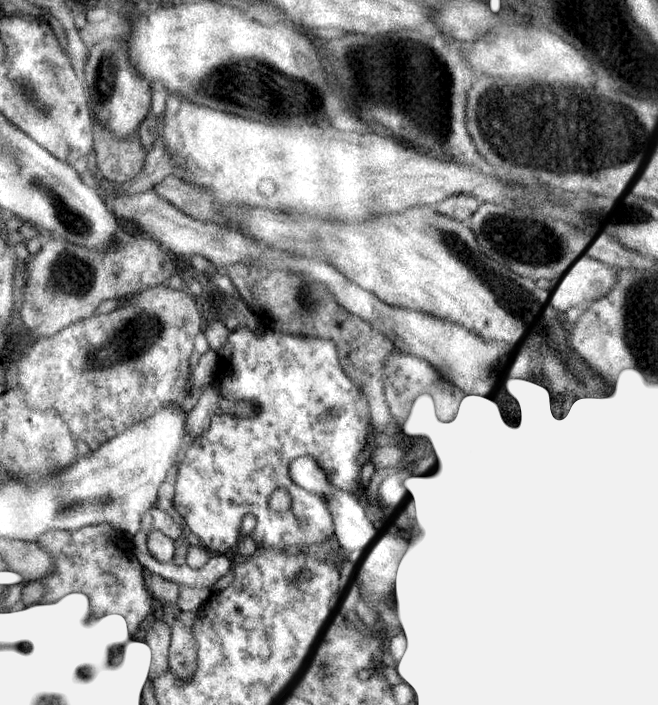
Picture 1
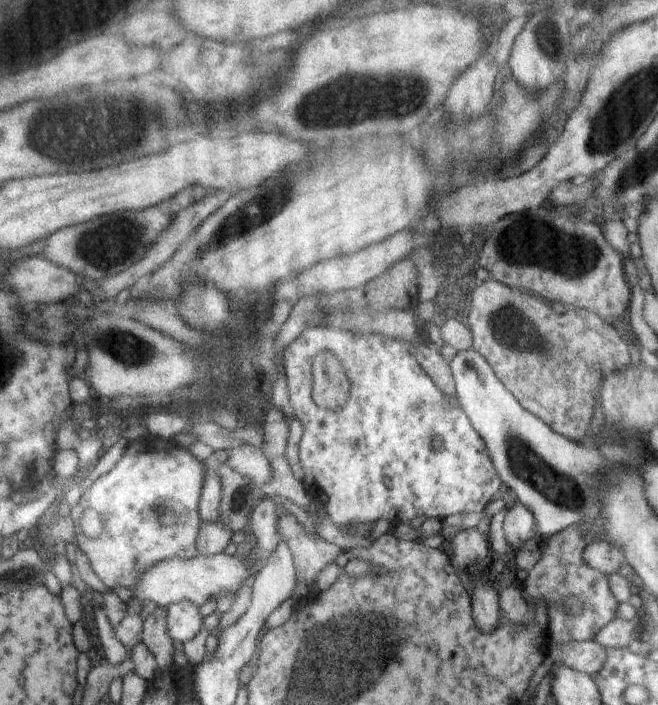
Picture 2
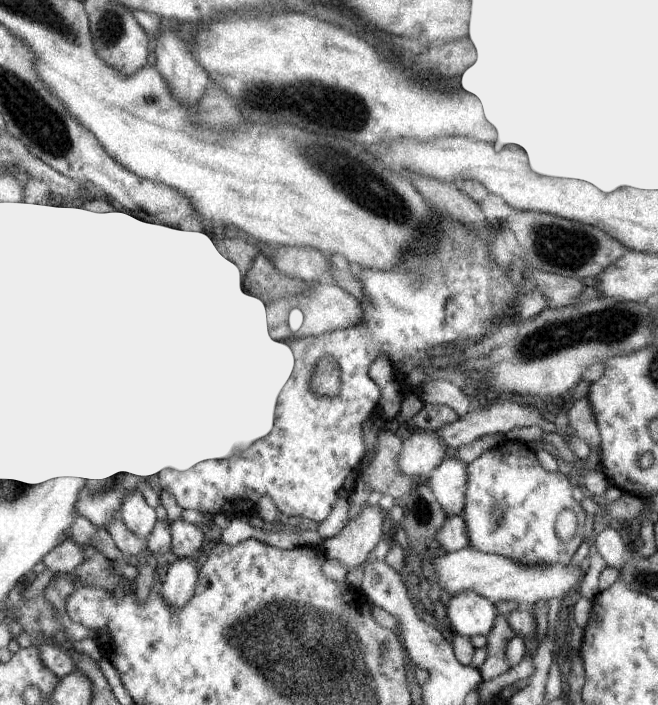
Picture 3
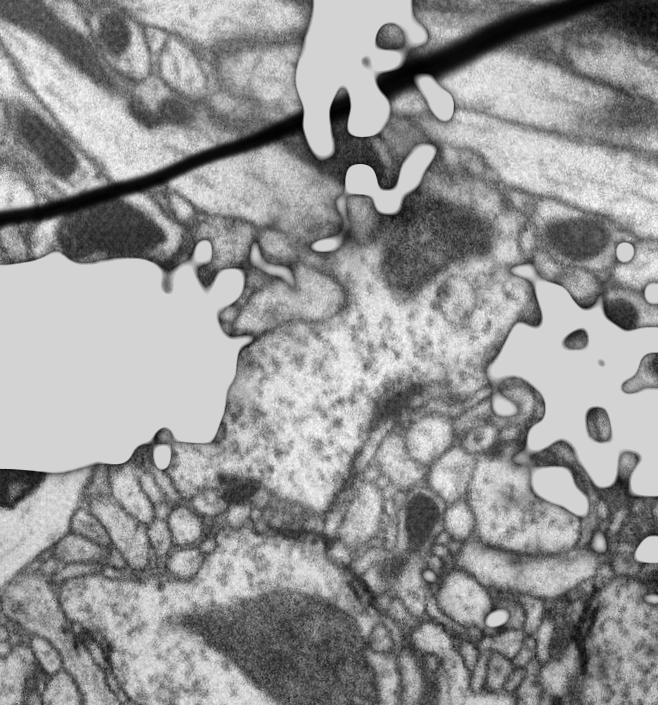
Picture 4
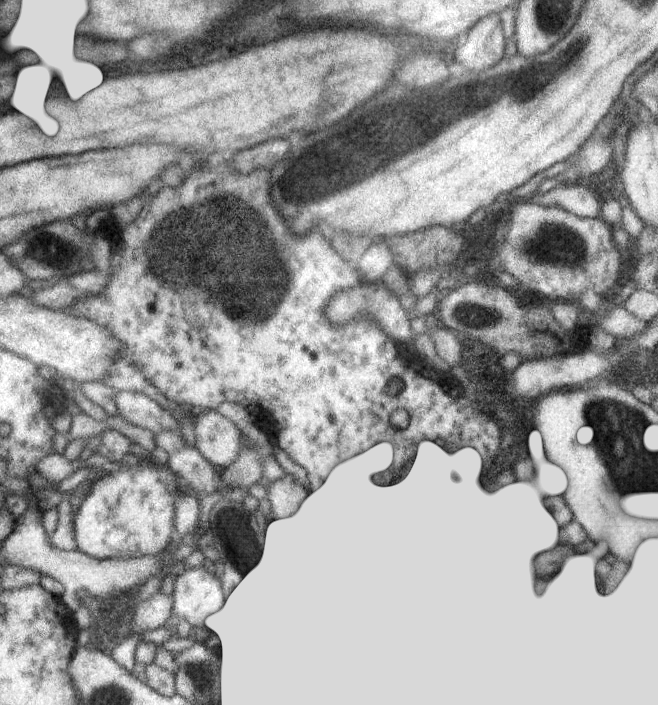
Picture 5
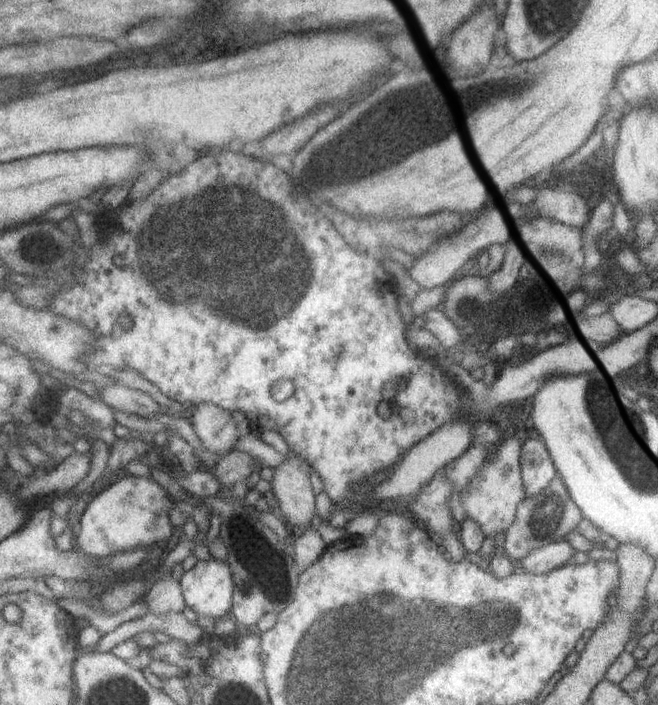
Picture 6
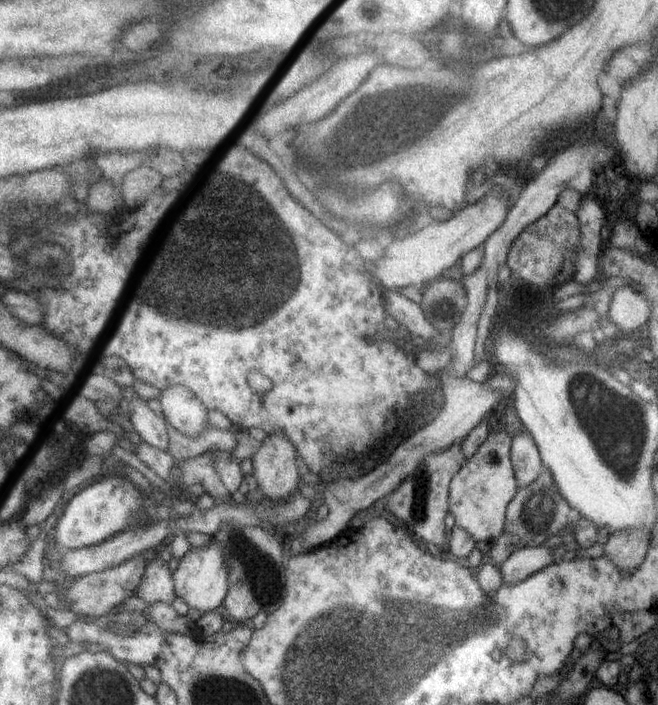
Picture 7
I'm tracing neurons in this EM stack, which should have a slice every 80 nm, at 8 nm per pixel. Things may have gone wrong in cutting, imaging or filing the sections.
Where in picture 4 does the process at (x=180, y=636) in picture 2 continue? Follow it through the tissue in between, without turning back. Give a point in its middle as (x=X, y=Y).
(x=460, y=598)

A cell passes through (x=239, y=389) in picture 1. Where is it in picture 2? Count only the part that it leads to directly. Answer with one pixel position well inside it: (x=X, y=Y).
(x=374, y=460)

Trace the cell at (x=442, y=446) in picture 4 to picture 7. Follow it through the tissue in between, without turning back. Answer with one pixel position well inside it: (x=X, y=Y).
(x=181, y=407)

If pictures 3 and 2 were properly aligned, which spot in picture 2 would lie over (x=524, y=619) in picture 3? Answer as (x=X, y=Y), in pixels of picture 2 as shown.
(x=133, y=619)

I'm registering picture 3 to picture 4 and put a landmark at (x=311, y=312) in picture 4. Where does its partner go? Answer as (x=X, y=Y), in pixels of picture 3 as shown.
(x=315, y=324)

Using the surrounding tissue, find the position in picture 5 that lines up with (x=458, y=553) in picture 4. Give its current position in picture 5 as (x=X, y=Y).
(x=197, y=560)

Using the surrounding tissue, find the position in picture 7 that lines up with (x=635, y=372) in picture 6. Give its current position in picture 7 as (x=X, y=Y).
(x=639, y=364)

